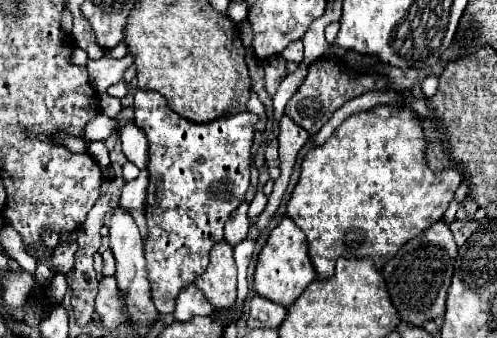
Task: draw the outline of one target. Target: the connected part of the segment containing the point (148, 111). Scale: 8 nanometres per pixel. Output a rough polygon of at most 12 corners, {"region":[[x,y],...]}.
{"region":[[135,93],[159,313],[245,199],[259,117],[197,125]]}

